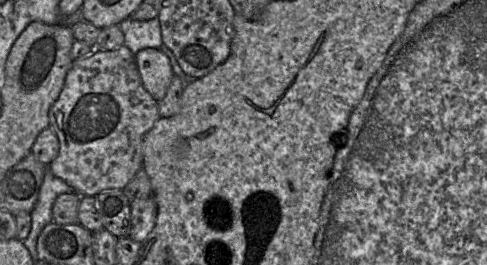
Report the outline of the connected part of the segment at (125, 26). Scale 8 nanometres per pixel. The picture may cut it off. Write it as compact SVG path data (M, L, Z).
M130 17L124 19L120 24L124 34L124 43L135 55L144 48L158 48L163 44L161 37L161 26L159 18L149 20L135 20Z

